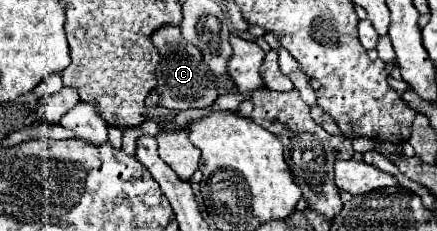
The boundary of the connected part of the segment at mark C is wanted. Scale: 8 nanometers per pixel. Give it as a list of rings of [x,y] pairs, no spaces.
[[[161,26],[151,34],[151,44],[161,54],[161,62],[155,68],[157,86],[155,92],[159,96],[159,106],[169,110],[191,110],[191,108],[211,108],[215,100],[221,96],[221,92],[215,86],[215,78],[207,72],[207,66],[203,64],[203,54],[197,46],[189,44],[179,26]]]

